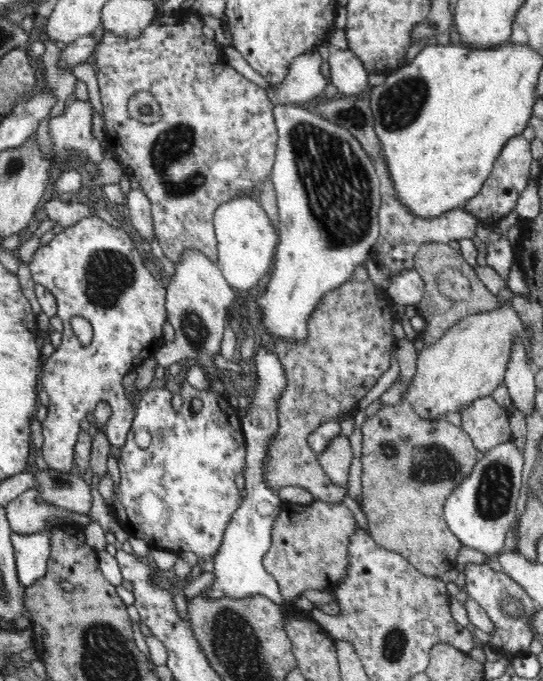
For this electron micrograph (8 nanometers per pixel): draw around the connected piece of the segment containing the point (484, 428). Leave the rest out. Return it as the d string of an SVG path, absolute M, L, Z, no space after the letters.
M492 396L476 400L460 414L464 422L464 432L470 434L474 446L482 454L486 454L488 450L500 450L496 446L514 440L510 434L510 414L502 410Z

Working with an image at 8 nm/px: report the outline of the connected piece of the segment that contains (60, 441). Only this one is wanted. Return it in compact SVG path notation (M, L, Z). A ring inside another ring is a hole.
M102 218L96 220L84 220L72 228L64 228L64 234L58 234L50 244L46 244L40 252L34 254L30 268L32 268L32 280L34 284L44 286L48 292L52 292L58 300L58 316L64 322L62 332L62 348L56 350L48 360L42 362L42 374L40 382L44 386L44 392L50 396L50 404L46 410L42 410L42 430L44 430L44 460L50 468L56 468L60 472L68 472L74 466L74 448L80 430L84 428L82 422L88 420L98 408L100 402L108 404L112 408L112 418L106 428L106 438L110 446L118 452L122 452L128 434L136 430L134 418L136 418L136 404L130 400L130 392L124 386L124 380L128 374L136 372L136 368L142 362L154 360L154 356L164 346L164 324L168 322L166 312L166 284L152 276L152 272L146 268L146 258L136 248L134 240L128 238L124 230L114 230L108 226ZM72 318L84 318L94 328L94 342L90 348L84 348L72 330Z

